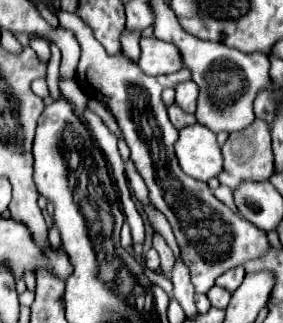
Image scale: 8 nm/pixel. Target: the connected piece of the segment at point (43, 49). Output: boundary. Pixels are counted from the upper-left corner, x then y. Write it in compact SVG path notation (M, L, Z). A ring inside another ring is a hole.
M32 37L30 39L30 47L36 51L36 55L42 59L42 61L48 61L50 59L50 43L40 39L40 37Z

